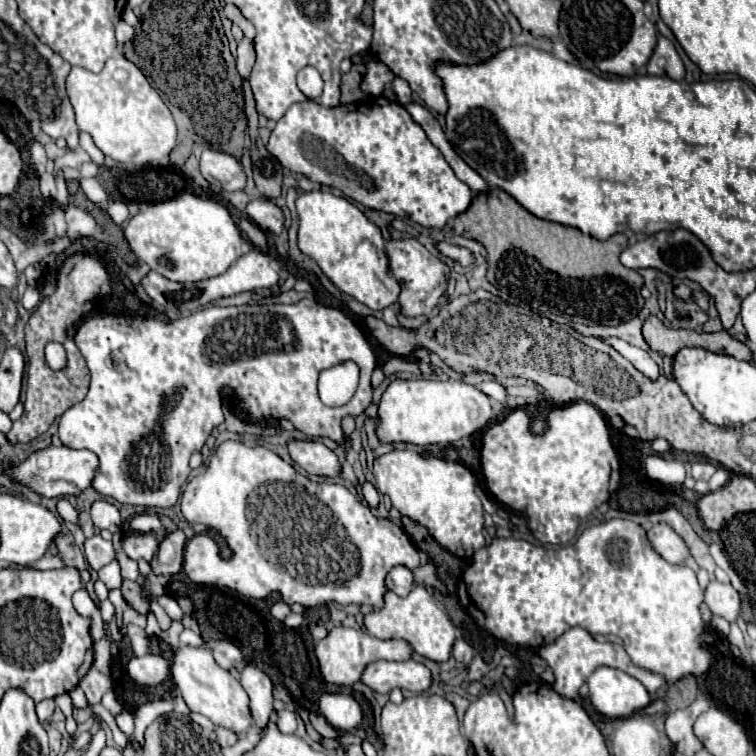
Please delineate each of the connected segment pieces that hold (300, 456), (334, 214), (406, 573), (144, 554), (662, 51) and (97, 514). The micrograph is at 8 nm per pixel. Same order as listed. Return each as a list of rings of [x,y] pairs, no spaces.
[[[289,440],[287,450],[293,462],[297,462],[307,474],[339,476],[341,464],[331,448],[319,440]]]
[[[305,192],[297,198],[299,250],[319,264],[323,274],[345,294],[371,310],[393,306],[399,298],[399,282],[389,278],[389,260],[383,250],[381,230],[345,198],[331,192]]]
[[[395,566],[385,578],[385,586],[387,586],[387,590],[395,592],[397,596],[407,596],[411,592],[411,588],[413,588],[411,570],[405,568],[405,566]]]
[[[131,532],[127,538],[125,538],[125,544],[123,544],[123,550],[129,558],[133,560],[141,560],[145,558],[147,562],[151,562],[151,558],[155,556],[159,548],[159,540],[155,534],[147,532],[147,534],[141,534],[141,532]]]
[[[659,38],[657,46],[653,50],[653,56],[647,64],[647,72],[655,76],[669,76],[673,80],[685,78],[685,66],[675,50],[675,46],[667,38]]]
[[[103,500],[95,502],[91,506],[91,518],[93,518],[93,524],[99,530],[109,530],[109,532],[121,530],[121,516],[119,516],[119,510],[113,504],[107,504]]]

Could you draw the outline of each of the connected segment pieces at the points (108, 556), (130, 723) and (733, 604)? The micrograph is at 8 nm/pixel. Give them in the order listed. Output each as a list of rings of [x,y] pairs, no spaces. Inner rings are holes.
[[[101,536],[87,538],[87,542],[85,542],[85,558],[87,558],[87,562],[91,564],[93,570],[99,570],[103,564],[109,564],[115,558],[113,544],[103,540]]]
[[[124,708],[121,712],[121,716],[117,716],[117,724],[119,724],[119,728],[127,734],[129,742],[131,742],[131,748],[133,748],[133,750],[135,750],[135,754],[137,754],[137,752],[139,752],[139,744],[137,744],[137,742],[135,742],[135,738],[133,738],[133,732],[135,732],[133,714]]]
[[[713,580],[707,586],[705,602],[709,604],[711,612],[717,616],[723,616],[729,622],[735,622],[741,612],[741,596],[731,584],[723,584]]]

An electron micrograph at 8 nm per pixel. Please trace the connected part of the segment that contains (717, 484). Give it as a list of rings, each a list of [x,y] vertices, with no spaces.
[[[719,466],[719,468],[717,468],[717,472],[713,474],[713,478],[709,480],[711,490],[719,490],[719,488],[723,488],[723,486],[729,482],[729,478],[731,478],[731,472],[729,472],[729,470],[725,470],[723,466]]]

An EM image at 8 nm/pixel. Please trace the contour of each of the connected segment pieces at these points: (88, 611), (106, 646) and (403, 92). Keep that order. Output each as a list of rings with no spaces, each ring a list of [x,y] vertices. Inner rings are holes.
[[[85,590],[75,592],[73,596],[73,604],[79,616],[93,616],[93,632],[101,632],[101,618],[99,618],[99,608],[93,604],[91,596]]]
[[[105,624],[104,631],[105,634],[101,636],[101,640],[95,644],[95,662],[93,662],[93,666],[97,670],[101,670],[105,676],[110,676],[112,655],[111,640],[109,640],[109,624]]]
[[[395,78],[395,80],[391,82],[391,86],[393,86],[393,90],[395,90],[395,94],[397,94],[399,102],[403,102],[403,104],[411,102],[411,88],[409,88],[409,84],[407,84],[405,80]]]

